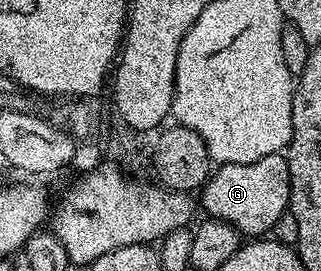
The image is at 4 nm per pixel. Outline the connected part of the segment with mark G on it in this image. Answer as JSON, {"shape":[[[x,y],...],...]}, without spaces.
{"shape":[[[283,154],[261,156],[253,164],[222,164],[201,187],[202,194],[201,210],[208,219],[227,222],[243,236],[270,235],[291,204],[289,164]]]}

